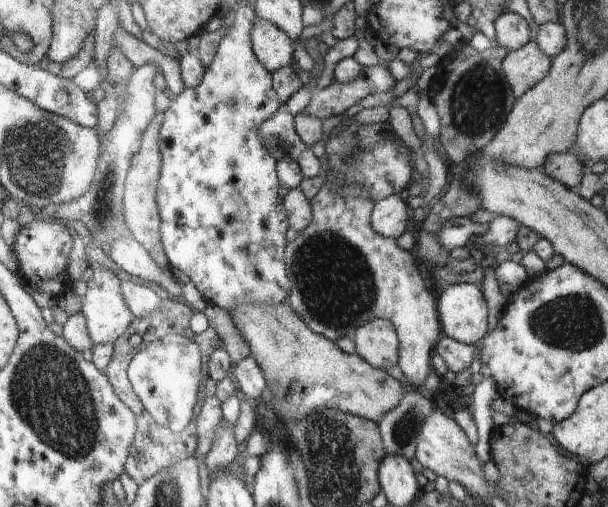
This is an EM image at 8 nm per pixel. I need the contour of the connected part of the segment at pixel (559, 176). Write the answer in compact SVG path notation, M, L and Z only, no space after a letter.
M569 153L549 154L541 169L551 179L575 192L579 189L586 170L580 160Z

